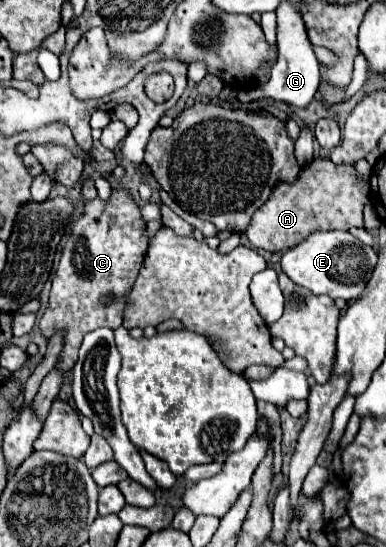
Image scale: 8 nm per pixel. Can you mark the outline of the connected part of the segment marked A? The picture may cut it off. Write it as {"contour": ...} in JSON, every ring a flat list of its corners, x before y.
{"contour":[[321,157,313,159,301,167,295,183,281,181,273,189,269,201,253,213,245,235,253,247,275,253,301,243,317,229,349,231,351,227,363,227,363,205,369,201,369,193,369,183,359,179,353,165,335,165,331,159]]}

